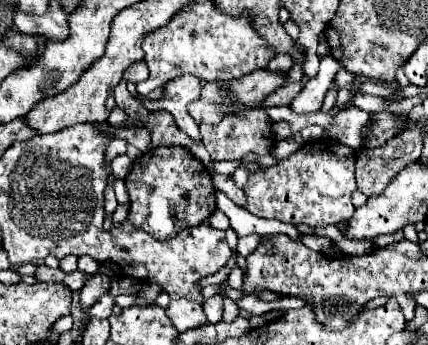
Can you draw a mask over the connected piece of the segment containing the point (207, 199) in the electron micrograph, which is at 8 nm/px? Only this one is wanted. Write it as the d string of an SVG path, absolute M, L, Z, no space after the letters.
M185 147L149 149L133 163L125 185L131 199L127 221L159 241L171 239L185 227L199 225L215 211L215 187L211 175Z

